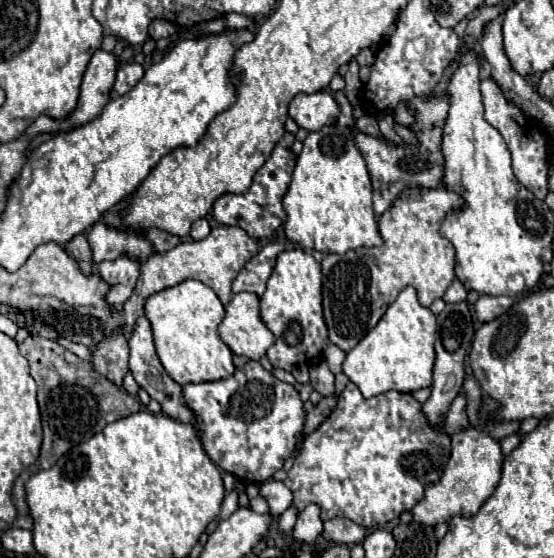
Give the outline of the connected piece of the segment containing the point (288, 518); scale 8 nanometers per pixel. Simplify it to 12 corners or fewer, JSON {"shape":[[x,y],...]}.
{"shape":[[295,505],[281,515],[279,529],[291,531],[299,509]]}

